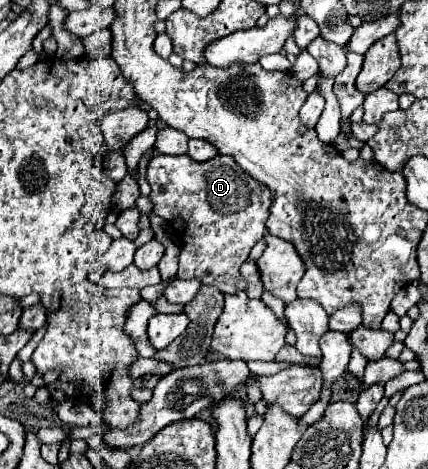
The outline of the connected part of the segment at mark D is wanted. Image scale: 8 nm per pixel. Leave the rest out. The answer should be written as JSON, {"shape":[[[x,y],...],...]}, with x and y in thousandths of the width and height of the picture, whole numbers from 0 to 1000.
{"shape":[[[367,330],[348,343],[343,386],[353,394],[348,424],[362,437],[362,454],[386,471],[400,471],[400,484],[423,522],[418,552],[418,591],[423,595],[465,595],[470,603],[507,612],[516,625],[554,625],[577,608],[558,586],[558,569],[572,561],[591,522],[619,501],[619,471],[629,463],[633,412],[629,403],[582,377],[544,335],[507,330],[488,343],[451,343],[442,330]]]}

